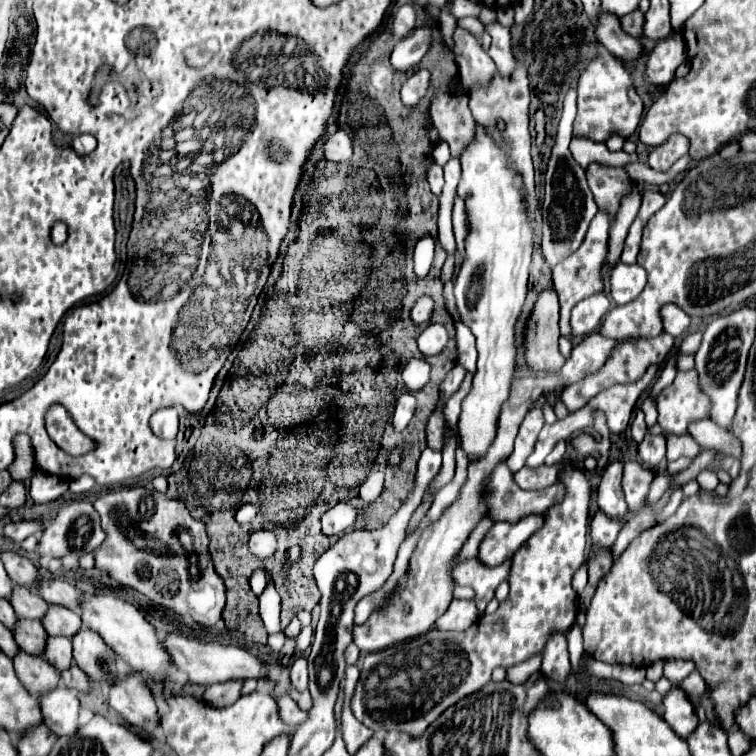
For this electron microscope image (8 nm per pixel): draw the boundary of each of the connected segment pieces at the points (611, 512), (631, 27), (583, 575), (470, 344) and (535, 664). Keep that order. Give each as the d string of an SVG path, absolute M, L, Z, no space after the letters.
M612 463L602 473L602 483L598 487L598 505L600 511L608 517L624 517L628 507L622 493L622 465Z
M638 9L638 11L632 11L628 15L622 15L620 17L620 23L622 23L622 29L632 35L632 37L642 37L642 25L644 25L644 13Z
M584 563L574 574L572 580L573 589L579 595L584 588L586 587L588 582L588 570L587 565Z
M456 321L456 349L457 363L464 365L468 369L468 373L474 375L474 371L476 371L474 335L462 321Z
M538 653L536 657L532 659L526 659L514 667L508 669L508 681L512 683L524 683L532 673L536 673L540 669L540 663L542 663L542 653Z

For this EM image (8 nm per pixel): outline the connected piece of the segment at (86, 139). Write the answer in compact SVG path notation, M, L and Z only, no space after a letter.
M82 134L74 136L71 145L78 153L86 155L86 153L90 153L90 151L96 149L96 139L90 134Z

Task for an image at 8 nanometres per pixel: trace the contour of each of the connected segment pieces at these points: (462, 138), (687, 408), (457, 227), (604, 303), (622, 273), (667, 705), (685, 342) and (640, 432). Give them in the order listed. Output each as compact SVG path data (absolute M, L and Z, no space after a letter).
M436 93L434 101L430 105L430 117L432 117L434 127L438 131L438 139L442 139L450 145L452 157L460 157L476 137L476 121L474 121L474 117L470 117L466 95L450 97L450 95L444 95L444 93Z
M680 371L670 387L666 387L658 399L658 425L666 433L686 435L688 425L710 417L710 399L702 393L698 383L698 371Z
M456 199L452 219L454 219L454 235L456 235L456 243L458 243L458 263L462 263L466 259L464 241L466 241L466 235L468 235L468 213L466 213L462 199Z
M596 293L596 295L580 301L572 309L572 319L570 319L572 335L586 337L588 333L596 331L600 327L600 321L608 313L608 307L610 307L610 301L606 299L604 293Z
M618 263L612 269L610 289L612 289L612 299L616 305L626 305L634 301L644 289L644 285L646 285L646 271L638 263L634 265Z
M672 689L664 697L664 721L682 739L688 739L696 731L700 721L698 721L694 705L690 703L688 695L682 689Z
M692 331L690 335L686 335L686 337L682 339L678 351L680 351L682 355L692 355L692 353L698 351L700 343L702 343L702 331Z
M641 409L637 410L635 418L631 422L630 432L632 440L637 444L642 442L645 434L647 433L645 415Z

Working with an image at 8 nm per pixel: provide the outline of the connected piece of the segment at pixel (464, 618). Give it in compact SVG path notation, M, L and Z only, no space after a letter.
M452 599L450 607L446 609L446 613L442 617L438 617L438 621L436 621L434 627L440 629L440 631L464 631L476 619L478 617L476 617L476 605L474 605L474 601Z

